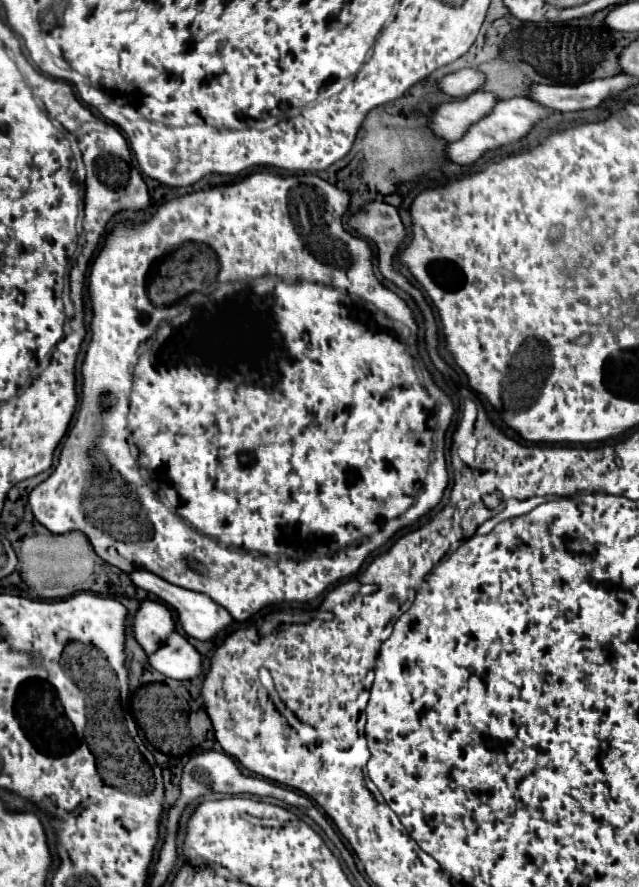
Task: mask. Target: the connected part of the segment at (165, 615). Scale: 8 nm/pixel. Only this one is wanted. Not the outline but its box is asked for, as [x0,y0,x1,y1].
[132,601,176,653]

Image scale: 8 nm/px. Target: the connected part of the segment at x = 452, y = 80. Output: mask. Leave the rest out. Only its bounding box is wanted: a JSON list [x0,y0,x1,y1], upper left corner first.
[438,69,484,97]

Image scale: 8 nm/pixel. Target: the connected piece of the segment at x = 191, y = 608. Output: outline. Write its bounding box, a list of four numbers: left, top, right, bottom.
[128,569,232,639]

